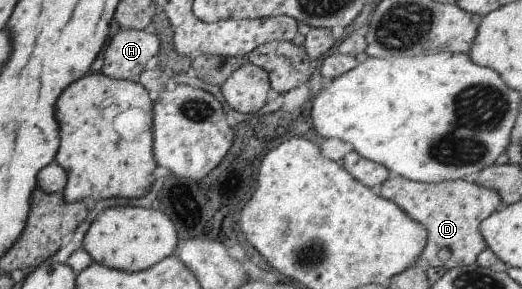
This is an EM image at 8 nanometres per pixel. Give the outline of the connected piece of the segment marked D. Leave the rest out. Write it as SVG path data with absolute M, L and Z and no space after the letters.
M388 175L376 191L427 229L427 244L417 260L423 267L444 266L450 269L474 264L478 254L487 247L479 225L483 219L502 207L499 193L495 189L475 184L472 179L427 184Z

